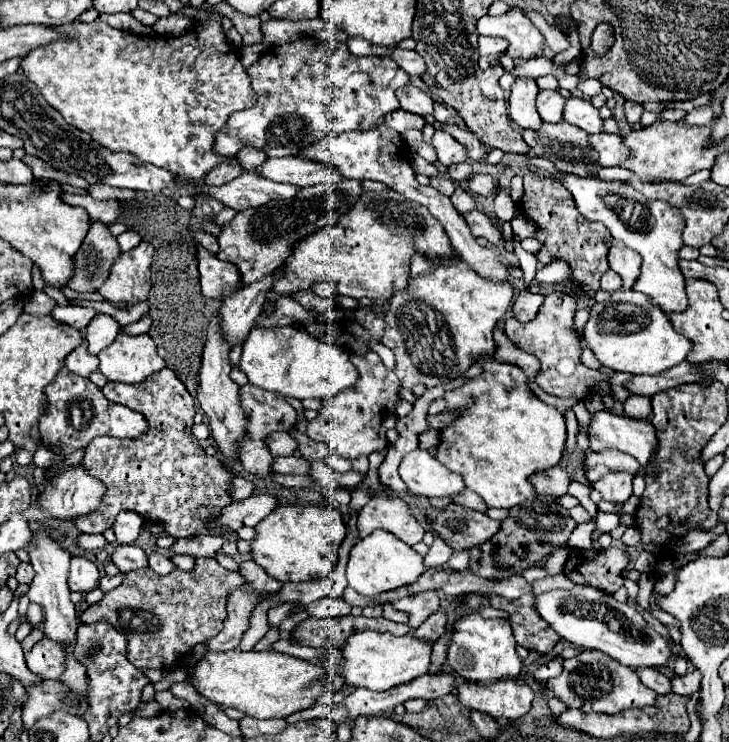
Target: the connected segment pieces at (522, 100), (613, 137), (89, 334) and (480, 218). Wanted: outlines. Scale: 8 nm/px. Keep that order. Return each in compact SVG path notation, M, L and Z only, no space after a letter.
M517 76L513 86L511 86L511 96L509 96L509 118L521 126L521 128L539 128L541 116L537 114L535 108L535 98L537 98L537 84L533 78L521 78Z
M599 132L597 136L589 136L589 146L599 154L599 166L617 166L627 160L629 150L623 146L623 140L617 134Z
M95 314L91 324L85 328L85 338L89 342L87 350L91 354L99 354L103 348L107 348L115 340L119 328L121 326L117 324L115 318L111 318L107 314Z
M479 210L465 212L463 216L465 216L465 222L469 224L469 228L471 228L471 232L473 232L475 238L483 236L483 238L487 238L491 244L503 244L503 236L501 236L501 232L491 224L489 216L485 216L485 214L479 212Z

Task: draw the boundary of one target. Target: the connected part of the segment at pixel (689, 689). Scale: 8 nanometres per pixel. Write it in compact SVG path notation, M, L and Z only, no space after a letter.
M693 670L693 672L687 672L685 676L673 678L673 690L681 696L691 696L699 690L699 682L701 682L701 674L699 670Z

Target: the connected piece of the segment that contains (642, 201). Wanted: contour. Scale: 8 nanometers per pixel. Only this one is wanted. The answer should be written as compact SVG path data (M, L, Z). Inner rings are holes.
M563 174L559 180L573 194L579 212L587 220L605 224L615 240L621 240L639 252L641 274L633 290L649 296L649 302L657 304L657 308L661 308L665 314L685 312L689 302L685 294L685 278L679 270L685 218L677 212L677 208L665 200L647 200L641 192L623 182L601 182L597 178L583 178L577 174Z

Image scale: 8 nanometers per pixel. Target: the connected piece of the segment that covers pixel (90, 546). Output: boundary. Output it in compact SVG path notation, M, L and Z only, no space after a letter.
M79 534L77 536L77 546L85 548L85 550L101 550L107 546L107 540L103 538L103 534L93 536L93 534Z

